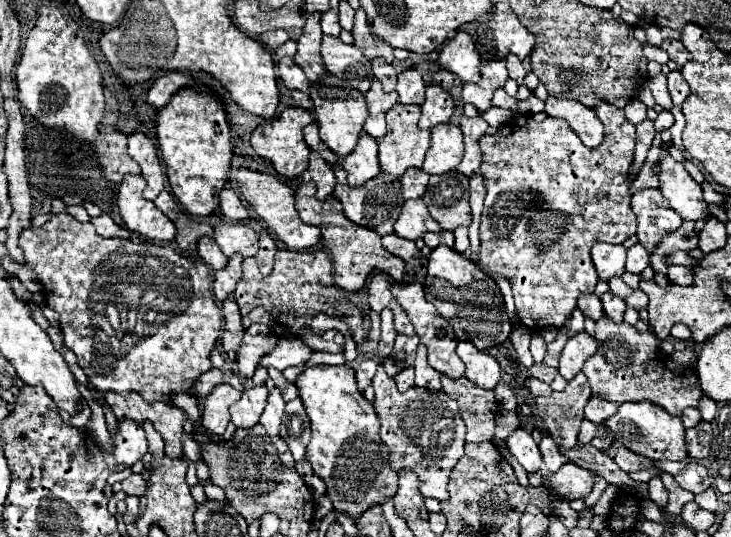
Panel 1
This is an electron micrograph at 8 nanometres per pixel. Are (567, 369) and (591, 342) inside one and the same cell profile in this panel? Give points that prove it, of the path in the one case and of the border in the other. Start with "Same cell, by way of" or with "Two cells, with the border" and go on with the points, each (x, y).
Same cell, by way of (580, 355)

